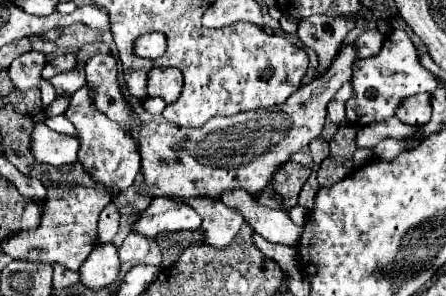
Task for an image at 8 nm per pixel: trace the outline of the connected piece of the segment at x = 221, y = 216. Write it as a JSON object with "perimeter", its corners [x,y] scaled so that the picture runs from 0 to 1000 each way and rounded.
{"perimeter":[[[419,672],[419,686],[442,706],[455,733],[455,821],[473,834],[504,834],[522,814],[536,767],[545,760],[545,733],[527,713],[504,699],[496,679],[469,672]]]}

